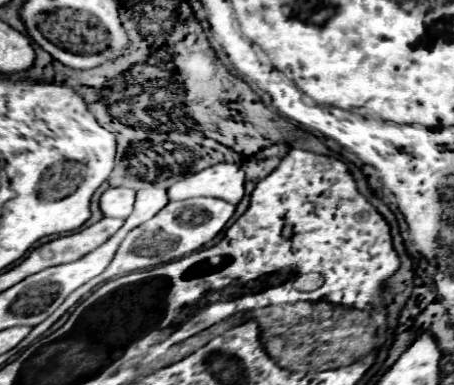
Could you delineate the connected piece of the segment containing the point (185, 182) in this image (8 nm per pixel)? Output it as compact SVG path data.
M219 163L173 183L167 189L167 195L169 201L183 201L191 197L217 197L237 205L245 191L243 185L245 173L235 163Z

